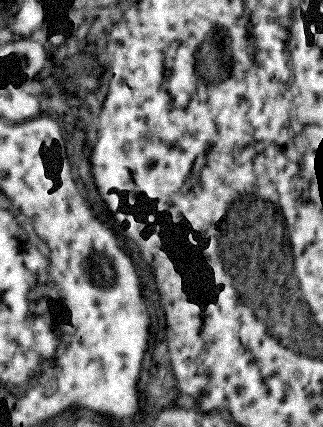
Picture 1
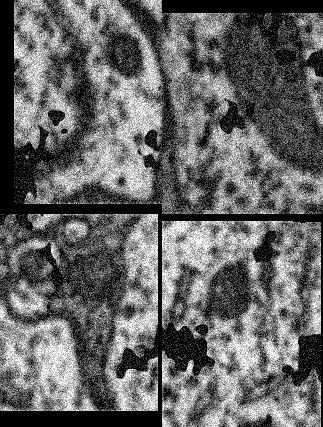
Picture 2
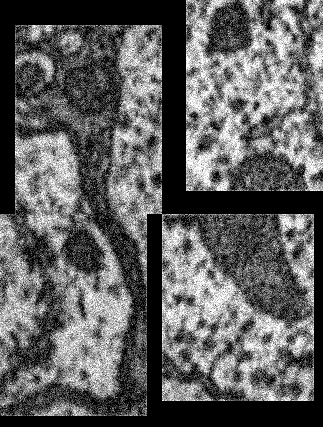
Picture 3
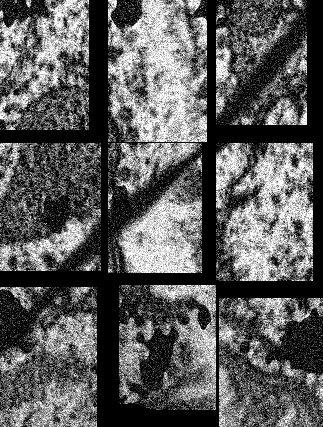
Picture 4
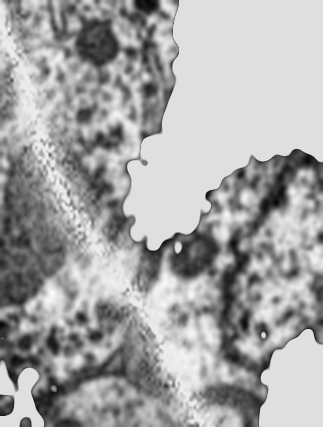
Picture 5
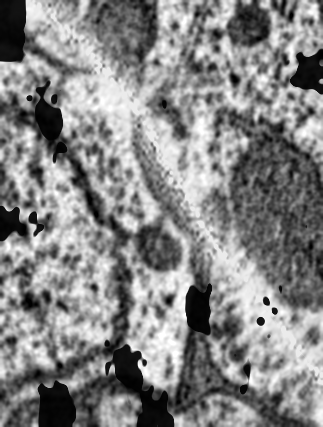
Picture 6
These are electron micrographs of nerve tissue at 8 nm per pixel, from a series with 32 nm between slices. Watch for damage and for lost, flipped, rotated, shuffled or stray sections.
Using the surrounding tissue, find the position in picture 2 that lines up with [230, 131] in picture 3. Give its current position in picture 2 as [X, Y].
[225, 395]

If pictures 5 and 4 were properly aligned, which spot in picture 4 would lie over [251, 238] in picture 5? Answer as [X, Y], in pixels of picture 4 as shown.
[239, 184]

